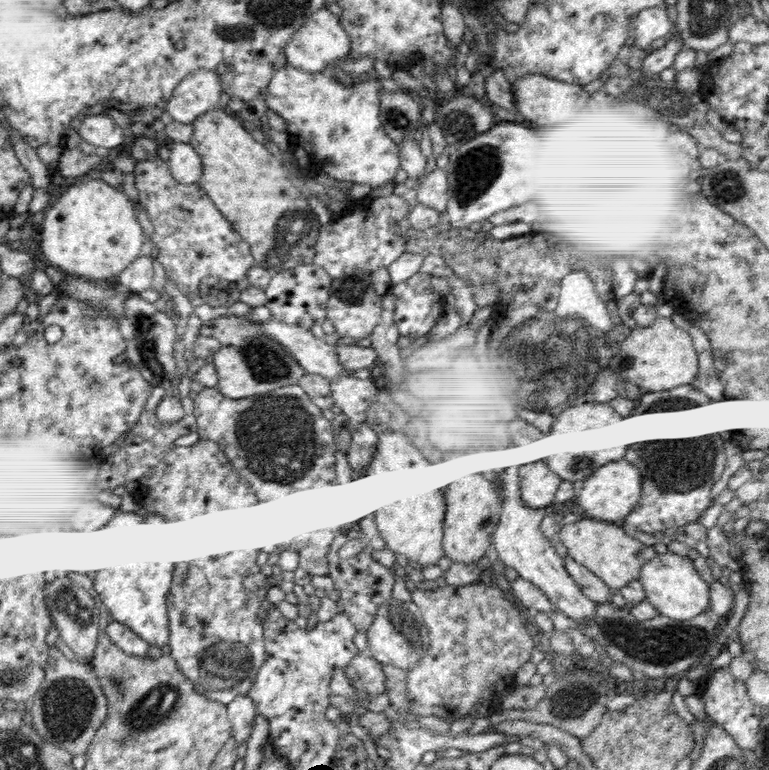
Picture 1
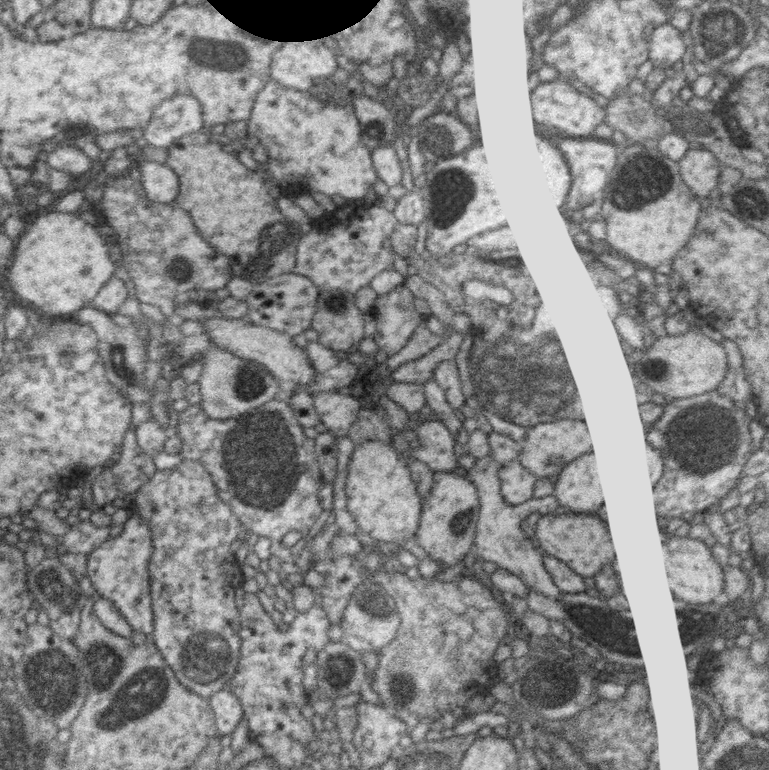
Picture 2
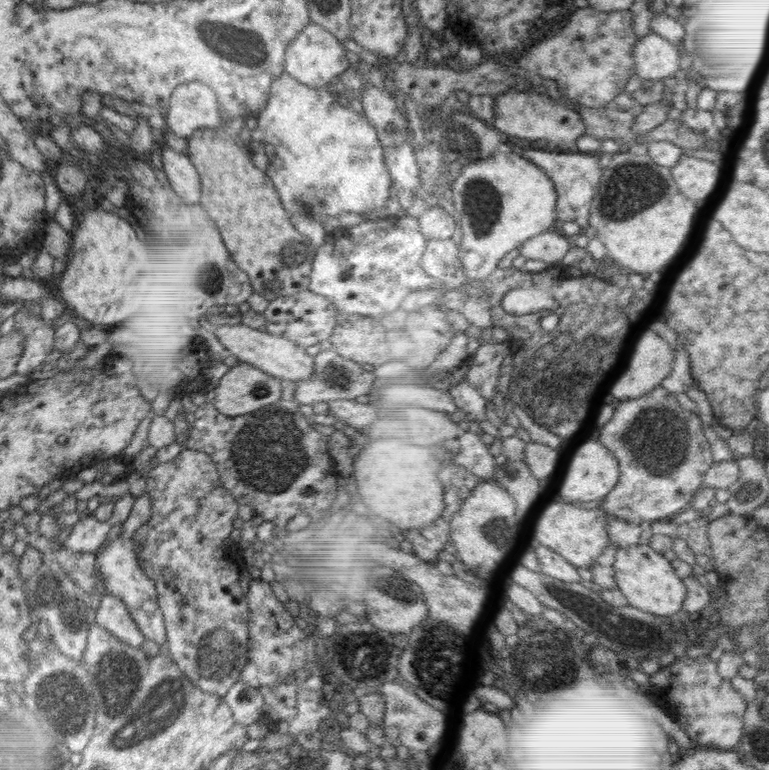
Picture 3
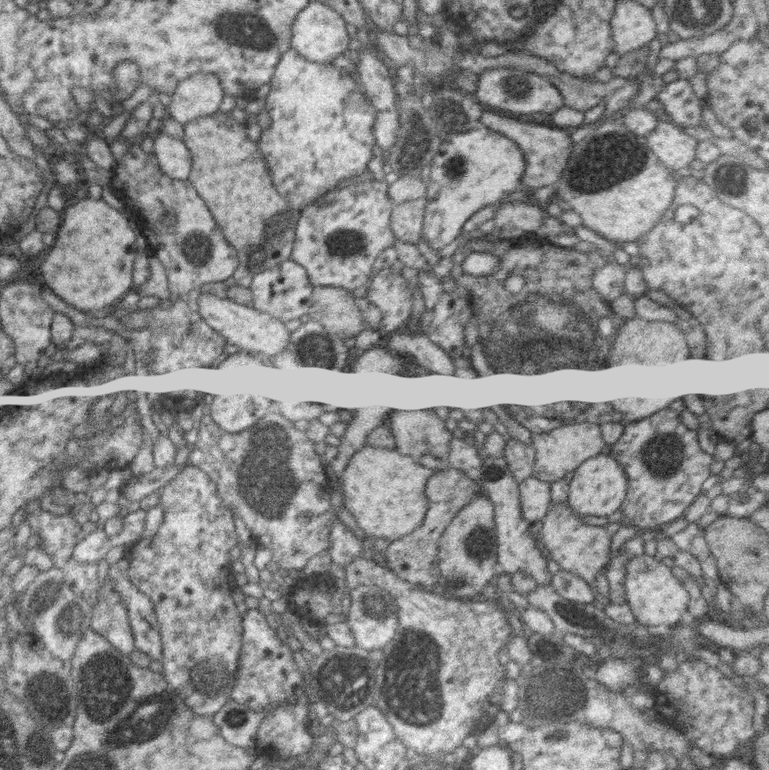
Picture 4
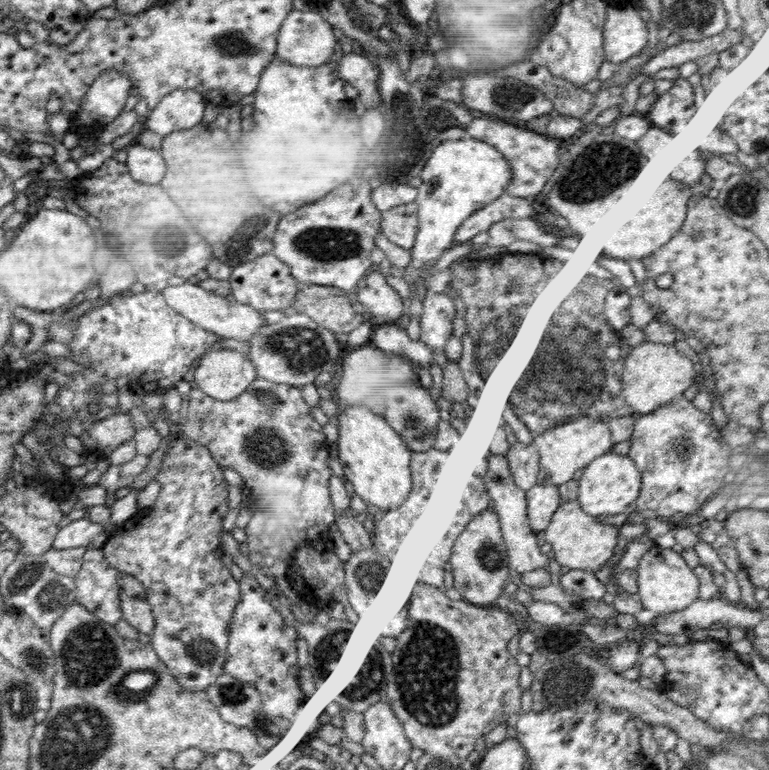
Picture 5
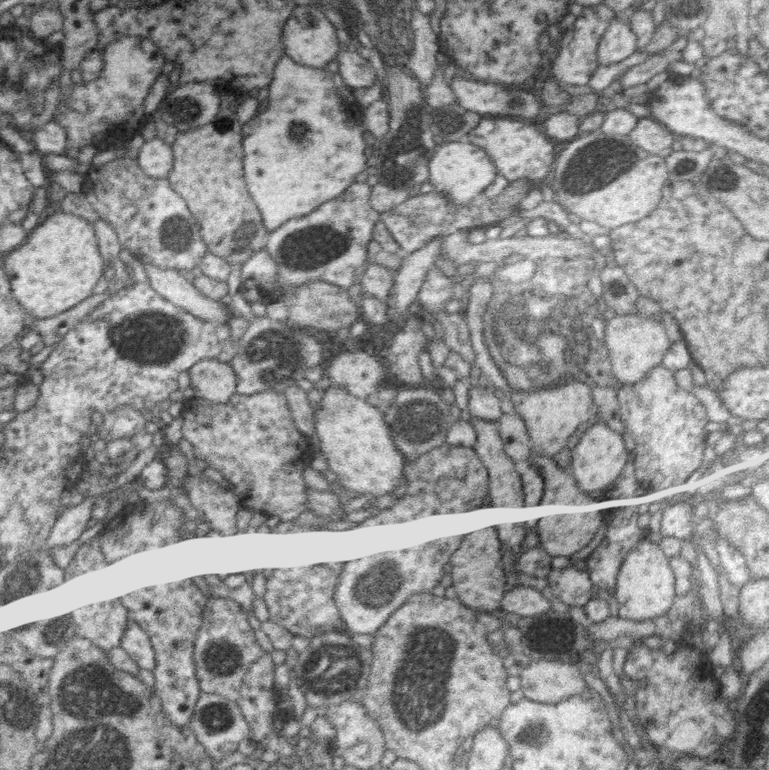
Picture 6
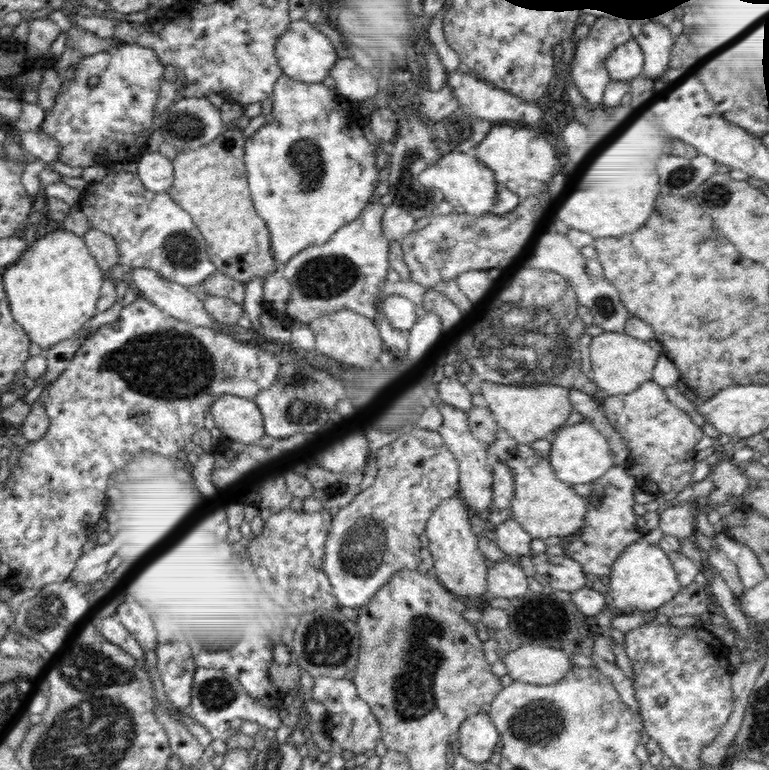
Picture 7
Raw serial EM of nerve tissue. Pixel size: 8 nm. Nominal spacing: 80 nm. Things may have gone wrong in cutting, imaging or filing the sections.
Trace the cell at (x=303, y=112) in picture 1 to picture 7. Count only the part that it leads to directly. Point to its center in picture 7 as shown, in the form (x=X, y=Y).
(x=312, y=170)

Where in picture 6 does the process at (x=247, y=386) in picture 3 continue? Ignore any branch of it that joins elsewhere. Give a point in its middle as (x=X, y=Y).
(x=211, y=380)

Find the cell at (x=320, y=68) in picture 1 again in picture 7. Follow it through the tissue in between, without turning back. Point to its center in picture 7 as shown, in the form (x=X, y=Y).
(x=304, y=53)

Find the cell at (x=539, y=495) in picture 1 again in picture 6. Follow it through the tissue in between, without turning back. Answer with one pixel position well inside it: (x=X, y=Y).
(x=533, y=482)

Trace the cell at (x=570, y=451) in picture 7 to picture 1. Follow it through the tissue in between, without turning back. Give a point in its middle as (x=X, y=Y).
(x=610, y=495)

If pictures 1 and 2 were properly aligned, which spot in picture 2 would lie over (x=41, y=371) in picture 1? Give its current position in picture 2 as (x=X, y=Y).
(x=26, y=395)

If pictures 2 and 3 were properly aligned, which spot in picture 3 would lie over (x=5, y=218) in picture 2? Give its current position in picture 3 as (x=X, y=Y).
(x=56, y=211)

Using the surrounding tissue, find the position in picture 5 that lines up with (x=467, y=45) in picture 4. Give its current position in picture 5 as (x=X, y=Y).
(x=463, y=57)

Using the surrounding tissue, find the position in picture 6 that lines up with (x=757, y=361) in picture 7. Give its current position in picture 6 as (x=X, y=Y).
(x=761, y=338)

